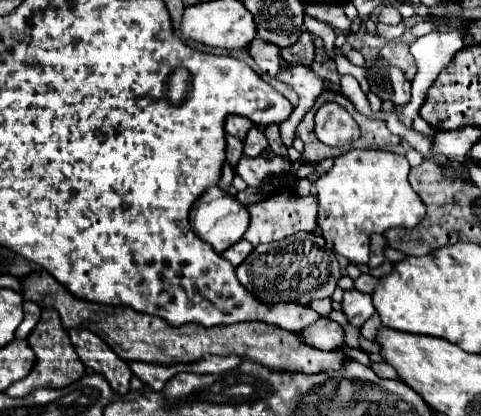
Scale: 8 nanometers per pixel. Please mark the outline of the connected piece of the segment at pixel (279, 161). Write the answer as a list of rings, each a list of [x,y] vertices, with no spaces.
[[[242,155],[242,159],[236,165],[236,173],[250,185],[250,187],[260,187],[264,183],[264,177],[268,175],[280,175],[289,173],[291,161],[286,161],[280,156],[274,159],[264,159],[264,157],[248,157]]]

